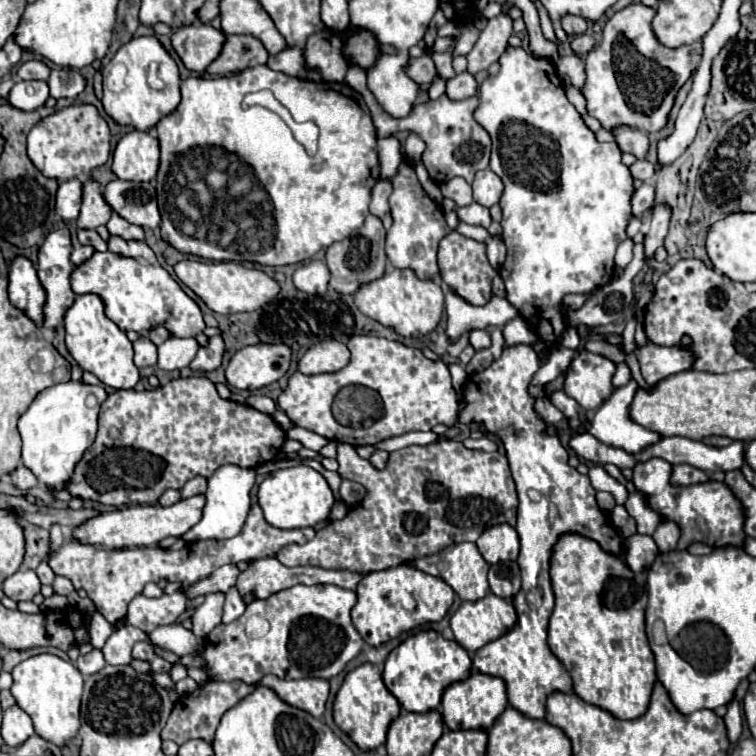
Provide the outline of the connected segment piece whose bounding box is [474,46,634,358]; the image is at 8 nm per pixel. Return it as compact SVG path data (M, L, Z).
M510 46L500 56L500 72L482 82L480 106L474 118L492 138L490 170L504 182L500 206L504 212L502 240L508 252L500 266L500 276L506 286L506 300L538 336L532 348L542 358L552 346L560 344L560 336L566 330L562 298L566 294L592 292L614 276L614 252L626 238L626 226L632 218L632 176L620 160L620 148L614 142L598 142L586 128L576 108L568 102L556 68L548 60L532 58L522 48Z

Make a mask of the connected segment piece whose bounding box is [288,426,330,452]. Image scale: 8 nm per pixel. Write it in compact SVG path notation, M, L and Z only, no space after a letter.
M290 428L288 430L288 438L294 438L294 440L298 440L298 442L302 442L306 448L310 448L310 450L314 450L314 452L318 452L320 448L324 448L330 440L328 438L324 438L324 436L318 436L316 432L310 432L310 430L304 430L304 428Z

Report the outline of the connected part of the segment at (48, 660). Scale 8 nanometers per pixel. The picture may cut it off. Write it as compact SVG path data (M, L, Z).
M38 654L20 662L12 670L12 694L16 704L32 718L34 730L40 738L56 746L66 746L80 728L80 698L82 698L82 674L72 662L66 662L54 654Z

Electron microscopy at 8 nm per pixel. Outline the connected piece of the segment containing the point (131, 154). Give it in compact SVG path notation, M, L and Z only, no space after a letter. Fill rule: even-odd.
M128 132L120 138L114 150L112 172L122 180L148 182L156 178L160 162L158 138L148 132Z

